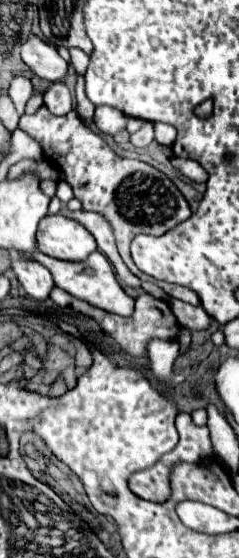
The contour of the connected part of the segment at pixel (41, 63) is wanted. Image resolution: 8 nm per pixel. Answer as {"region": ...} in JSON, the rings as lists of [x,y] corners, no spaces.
{"region":[[[31,36],[27,42],[23,42],[21,58],[37,76],[51,82],[61,80],[67,72],[67,62],[59,56],[57,48],[37,36]]]}

